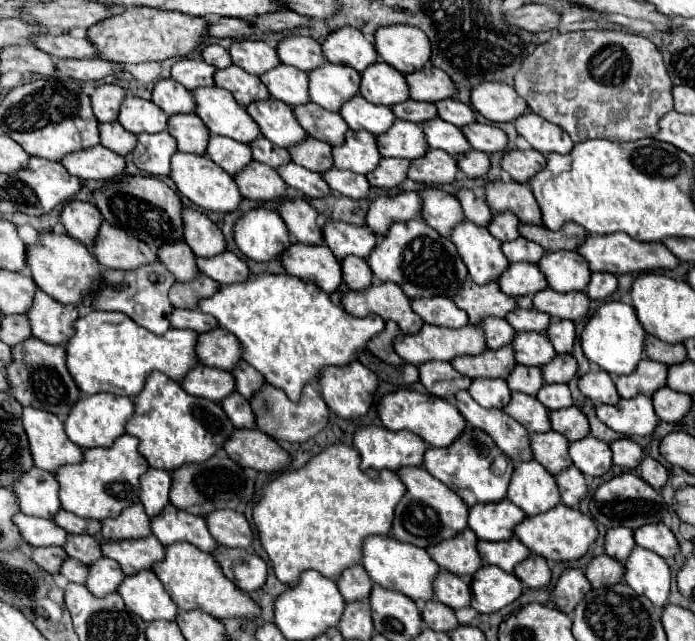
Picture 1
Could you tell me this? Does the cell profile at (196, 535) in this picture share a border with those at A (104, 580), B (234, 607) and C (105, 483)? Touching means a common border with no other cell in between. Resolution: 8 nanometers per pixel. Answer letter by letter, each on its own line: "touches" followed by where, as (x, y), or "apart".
A: apart
B: touches (190, 544)
C: apart

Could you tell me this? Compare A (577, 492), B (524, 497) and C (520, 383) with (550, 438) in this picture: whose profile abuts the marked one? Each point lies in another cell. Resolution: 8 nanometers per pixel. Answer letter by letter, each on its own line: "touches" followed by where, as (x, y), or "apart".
A: touches (562, 469)
B: touches (543, 466)
C: apart

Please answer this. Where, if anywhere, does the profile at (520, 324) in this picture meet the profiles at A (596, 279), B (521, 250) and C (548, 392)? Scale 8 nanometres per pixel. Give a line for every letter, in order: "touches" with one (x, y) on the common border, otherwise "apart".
A: apart
B: apart
C: apart

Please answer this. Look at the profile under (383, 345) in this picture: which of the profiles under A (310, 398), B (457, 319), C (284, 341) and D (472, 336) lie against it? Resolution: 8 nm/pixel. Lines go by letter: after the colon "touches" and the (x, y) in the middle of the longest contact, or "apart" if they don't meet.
A: apart
B: apart
C: touches (375, 335)
D: touches (395, 350)

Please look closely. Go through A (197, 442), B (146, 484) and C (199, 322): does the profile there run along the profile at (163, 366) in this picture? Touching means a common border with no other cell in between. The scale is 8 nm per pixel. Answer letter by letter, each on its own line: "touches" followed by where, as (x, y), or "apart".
A: touches (154, 371)
B: apart
C: touches (185, 328)

